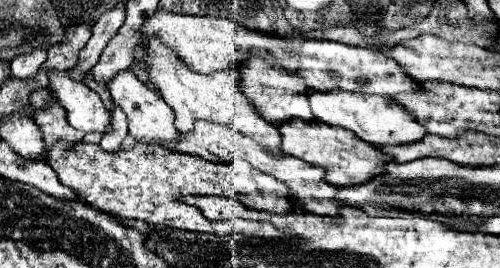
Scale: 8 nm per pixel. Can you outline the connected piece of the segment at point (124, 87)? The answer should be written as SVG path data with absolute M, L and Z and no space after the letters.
M122 71L120 75L116 75L108 83L108 91L112 99L124 109L128 117L128 131L138 143L152 143L152 145L158 143L168 147L170 143L180 141L180 133L174 127L174 111L170 109L170 105L166 105L166 101L162 101L158 93L150 91L134 73Z

